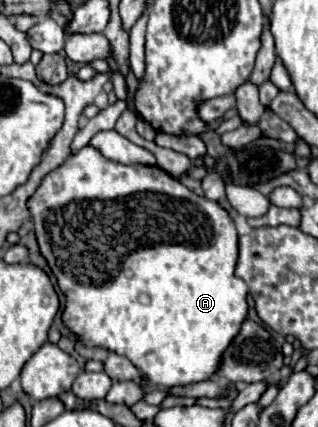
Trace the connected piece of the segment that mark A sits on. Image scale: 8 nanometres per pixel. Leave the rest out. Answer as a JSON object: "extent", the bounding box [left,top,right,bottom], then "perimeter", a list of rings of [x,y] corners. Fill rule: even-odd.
{"extent":[26,146,248,388],"perimeter":[[[84,146],[82,150],[72,154],[62,166],[58,166],[54,172],[48,172],[42,184],[38,186],[38,190],[28,198],[26,204],[34,222],[34,232],[36,232],[40,254],[44,256],[50,270],[54,272],[58,286],[66,298],[66,306],[62,310],[62,322],[72,334],[80,338],[82,344],[90,348],[94,346],[106,348],[110,352],[130,358],[130,362],[152,384],[164,386],[164,388],[192,384],[192,382],[200,382],[200,380],[214,376],[214,372],[218,370],[218,356],[222,356],[222,352],[226,350],[226,344],[230,344],[230,340],[238,334],[238,328],[248,312],[248,306],[246,306],[248,284],[234,274],[236,260],[238,260],[238,232],[230,214],[218,202],[212,202],[204,196],[194,194],[180,180],[172,178],[168,172],[164,172],[158,166],[120,164],[102,156],[100,150],[92,146]]]}

